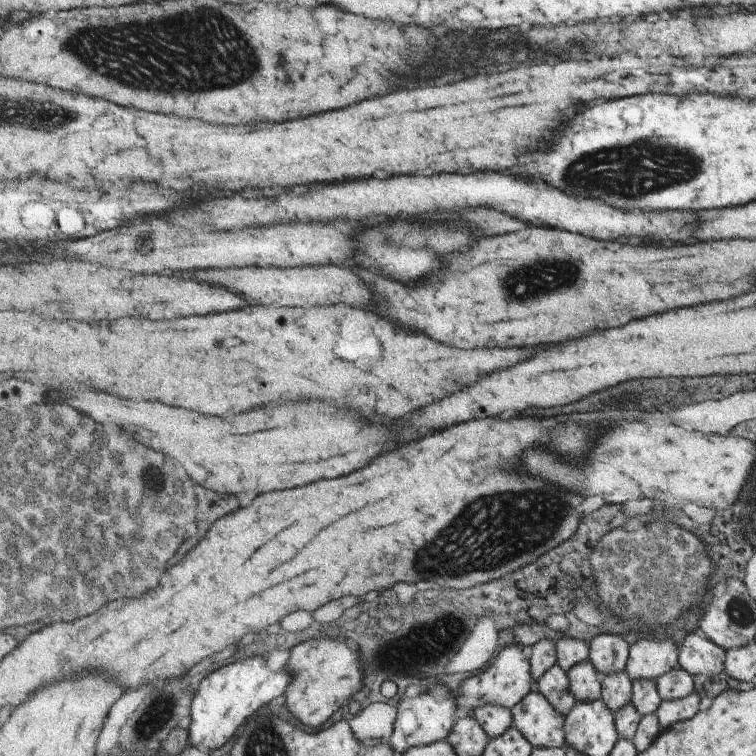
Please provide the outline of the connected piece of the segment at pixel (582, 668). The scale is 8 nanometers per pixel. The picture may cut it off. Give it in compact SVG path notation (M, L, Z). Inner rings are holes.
M582 662L569 672L572 692L576 694L578 702L603 699L603 676L596 670L596 664Z

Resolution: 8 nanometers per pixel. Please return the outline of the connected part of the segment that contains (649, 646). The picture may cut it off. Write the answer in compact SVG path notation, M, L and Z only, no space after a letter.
M663 632L640 638L629 646L626 674L634 680L656 680L668 674L679 662L679 648Z

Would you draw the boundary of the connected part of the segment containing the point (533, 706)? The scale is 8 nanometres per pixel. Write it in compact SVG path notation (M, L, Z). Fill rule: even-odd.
M541 690L532 691L513 708L513 712L515 727L522 730L534 748L568 746L567 716L562 716Z

